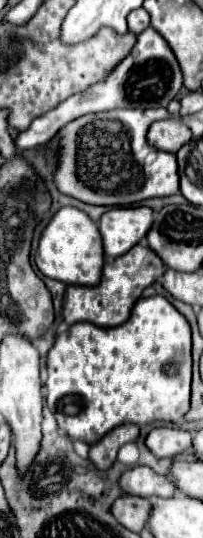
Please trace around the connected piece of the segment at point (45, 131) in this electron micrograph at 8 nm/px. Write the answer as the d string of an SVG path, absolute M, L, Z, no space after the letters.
M148 27L144 33L138 35L138 43L132 49L132 53L108 75L106 81L96 83L88 87L84 93L78 93L74 97L68 97L64 103L60 103L56 109L36 117L32 125L16 137L16 147L20 151L34 149L42 143L48 143L66 123L72 119L78 119L88 113L100 113L100 111L112 111L118 107L168 107L168 103L178 95L182 89L182 73L178 67L178 61L164 41L160 33L156 33L152 27Z

